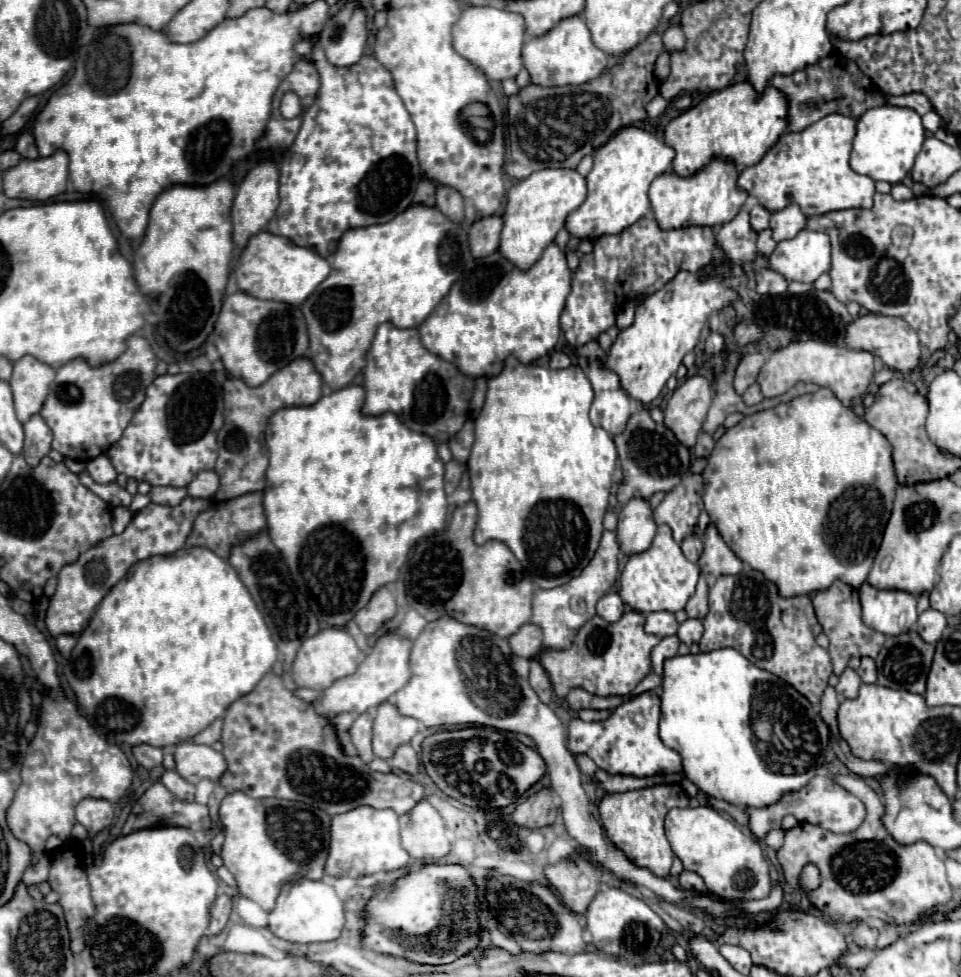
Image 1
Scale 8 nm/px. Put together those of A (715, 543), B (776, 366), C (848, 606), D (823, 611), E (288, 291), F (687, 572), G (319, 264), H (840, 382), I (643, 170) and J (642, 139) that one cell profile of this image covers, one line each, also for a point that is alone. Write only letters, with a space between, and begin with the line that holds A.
A
B H
C D
E G
F
I J

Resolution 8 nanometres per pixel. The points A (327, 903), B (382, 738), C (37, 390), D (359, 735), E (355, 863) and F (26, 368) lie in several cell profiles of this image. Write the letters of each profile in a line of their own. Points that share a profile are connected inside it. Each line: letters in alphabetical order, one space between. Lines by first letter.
A
B
C F
D
E

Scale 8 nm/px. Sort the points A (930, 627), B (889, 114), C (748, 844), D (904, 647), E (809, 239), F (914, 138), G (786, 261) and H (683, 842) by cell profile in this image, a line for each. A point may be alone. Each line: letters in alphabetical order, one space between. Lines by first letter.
A
B F
C H
D
E G

